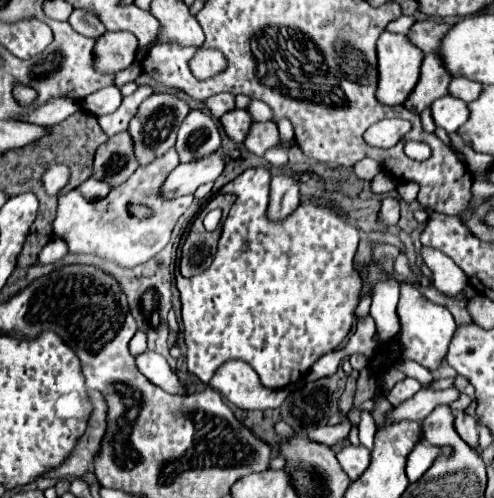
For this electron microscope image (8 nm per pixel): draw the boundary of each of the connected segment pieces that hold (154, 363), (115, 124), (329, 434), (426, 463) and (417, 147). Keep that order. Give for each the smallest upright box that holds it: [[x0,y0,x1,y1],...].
[[136,350,188,394],[98,86,154,136],[308,420,352,446],[406,442,450,482],[404,140,431,161]]

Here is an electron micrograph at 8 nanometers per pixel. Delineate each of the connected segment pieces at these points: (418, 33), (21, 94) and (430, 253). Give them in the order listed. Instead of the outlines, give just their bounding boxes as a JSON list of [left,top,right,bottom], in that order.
[[408,18,452,54],[14,86,36,104],[420,246,468,298]]

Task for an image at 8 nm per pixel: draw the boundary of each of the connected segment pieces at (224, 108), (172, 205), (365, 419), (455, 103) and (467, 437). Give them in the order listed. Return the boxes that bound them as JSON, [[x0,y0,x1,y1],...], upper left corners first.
[[206,94,236,118],[54,148,192,268],[358,412,376,450],[432,96,468,132],[454,412,478,450]]

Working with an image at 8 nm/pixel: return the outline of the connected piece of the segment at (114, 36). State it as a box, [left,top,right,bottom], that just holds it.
[94,32,138,74]

